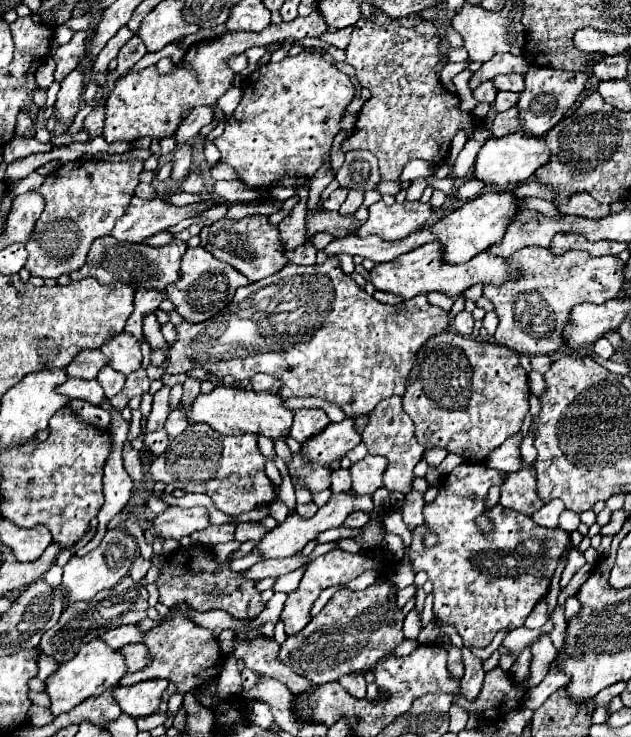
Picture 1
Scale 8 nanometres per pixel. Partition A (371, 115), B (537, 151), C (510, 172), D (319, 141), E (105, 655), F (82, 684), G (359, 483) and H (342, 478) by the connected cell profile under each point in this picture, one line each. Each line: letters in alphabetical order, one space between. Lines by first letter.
A
B C
D
E F
G
H

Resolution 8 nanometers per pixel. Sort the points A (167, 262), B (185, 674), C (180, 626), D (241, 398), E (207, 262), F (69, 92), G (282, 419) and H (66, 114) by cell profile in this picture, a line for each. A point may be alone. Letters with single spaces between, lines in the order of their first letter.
A
B C
D G
E
F H

